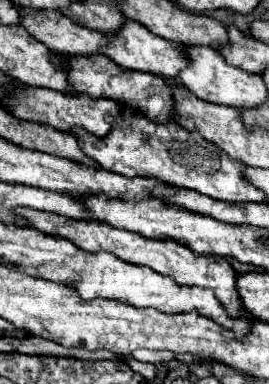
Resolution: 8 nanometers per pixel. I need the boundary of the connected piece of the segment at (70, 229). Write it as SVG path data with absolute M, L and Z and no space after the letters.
M19 208L17 210L23 218L27 218L27 222L45 232L45 234L55 234L61 238L71 240L77 248L87 250L87 252L111 252L115 254L119 260L129 262L129 264L139 264L139 266L149 266L151 270L173 278L179 286L201 286L201 288L209 288L213 290L215 298L219 298L219 302L223 302L223 308L227 310L227 314L231 314L231 318L239 318L239 314L243 314L245 306L239 298L239 290L237 290L237 274L233 270L233 266L219 256L199 256L191 250L187 250L187 246L181 246L179 242L155 242L155 240L147 240L139 234L131 234L127 230L117 230L111 228L105 222L87 222L83 224L83 220L73 220L67 216L59 216L59 214L51 214L51 212L39 212L33 208Z

